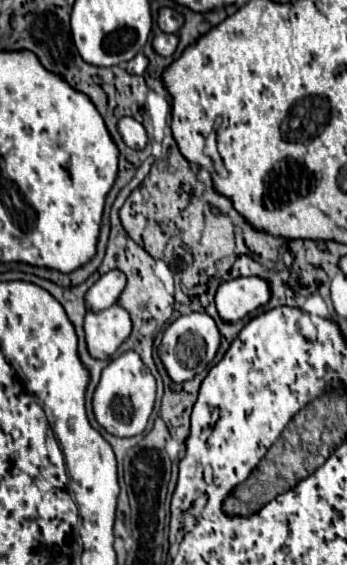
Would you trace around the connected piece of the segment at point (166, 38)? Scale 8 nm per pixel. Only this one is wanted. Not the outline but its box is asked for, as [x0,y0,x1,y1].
[153,33,179,57]

